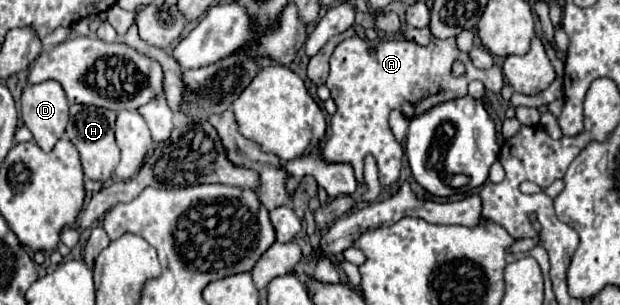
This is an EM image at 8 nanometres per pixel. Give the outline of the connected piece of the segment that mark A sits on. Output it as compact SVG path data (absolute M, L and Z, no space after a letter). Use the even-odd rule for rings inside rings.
M360 37L342 41L330 57L330 75L326 87L338 105L338 113L330 121L330 139L322 147L322 157L328 163L350 163L358 183L364 183L364 157L372 155L378 163L382 189L388 191L400 177L402 169L402 147L394 139L388 117L390 111L400 111L406 119L424 115L432 107L466 97L470 79L480 79L488 91L500 93L504 79L500 67L478 69L472 65L468 53L456 47L456 37L432 39L426 47L406 41L392 39L370 43ZM460 59L466 65L466 75L452 77L450 67Z

